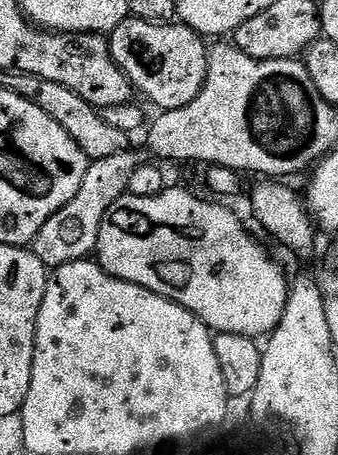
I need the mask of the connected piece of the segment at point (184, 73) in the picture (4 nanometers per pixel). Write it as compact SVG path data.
M128 17L109 31L110 51L131 86L159 111L183 109L196 100L208 76L209 49L203 35L185 24L163 24Z

